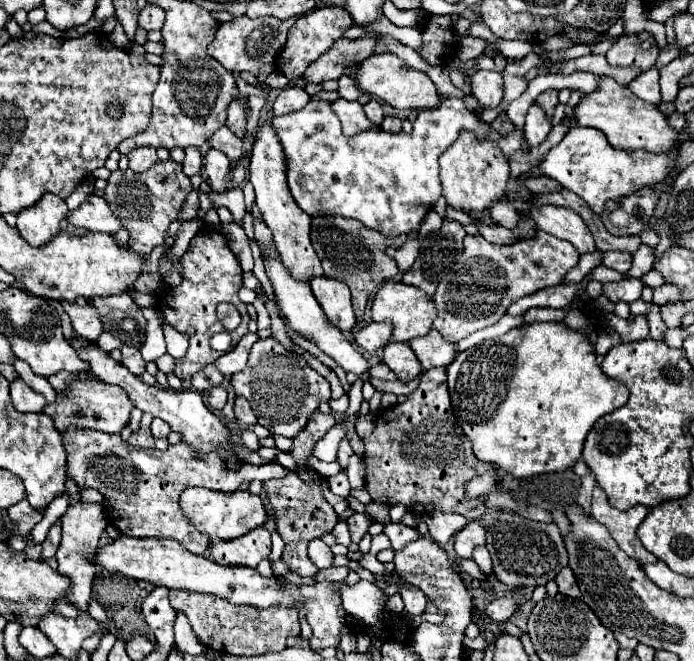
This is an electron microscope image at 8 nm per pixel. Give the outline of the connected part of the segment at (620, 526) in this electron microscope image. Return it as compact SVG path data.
M594 488L592 494L592 516L604 524L608 528L608 532L612 534L612 538L618 542L618 546L634 560L642 562L642 564L650 564L650 562L658 562L658 558L648 552L644 548L644 544L640 542L640 538L636 536L638 526L642 524L642 520L646 518L648 508L646 506L634 506L626 512L618 512L616 508L612 508L606 500L606 494L602 488Z

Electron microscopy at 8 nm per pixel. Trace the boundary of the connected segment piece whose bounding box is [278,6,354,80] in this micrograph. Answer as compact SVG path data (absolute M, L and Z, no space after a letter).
M326 6L320 10L314 10L306 16L300 16L296 20L296 24L290 28L288 32L288 42L282 48L280 56L278 56L278 68L280 72L288 78L288 80L298 80L302 76L302 72L308 68L308 64L312 64L318 56L322 56L326 50L330 50L330 46L344 36L344 32L354 26L354 20L350 18L350 14L346 14L346 10L338 8L338 6Z

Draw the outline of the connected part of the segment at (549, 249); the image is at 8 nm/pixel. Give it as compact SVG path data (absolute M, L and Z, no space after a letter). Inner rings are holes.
M538 230L532 238L522 238L508 246L490 244L482 238L482 234L468 234L464 238L464 254L460 262L434 292L438 308L434 328L448 342L460 342L472 332L496 324L518 298L542 288L558 286L566 272L578 264L578 258L580 254L574 246L570 246L570 242L554 238L542 230Z

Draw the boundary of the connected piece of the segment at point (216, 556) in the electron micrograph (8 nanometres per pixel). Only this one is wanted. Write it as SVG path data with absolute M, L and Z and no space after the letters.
M256 528L250 534L230 540L230 542L214 542L210 546L210 556L218 564L232 566L250 566L256 568L260 560L270 554L270 532L266 528Z

